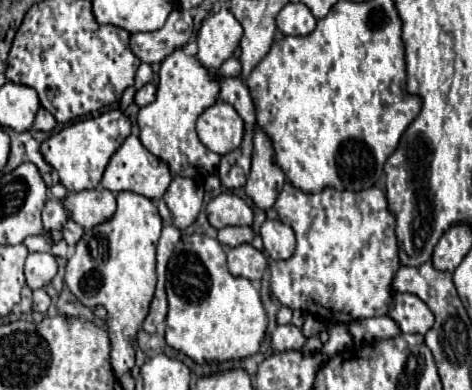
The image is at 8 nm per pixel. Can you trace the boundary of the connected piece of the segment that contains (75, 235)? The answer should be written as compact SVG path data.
M67 220L67 224L63 226L63 238L65 238L65 242L73 248L81 240L81 236L83 236L83 228L77 222Z

